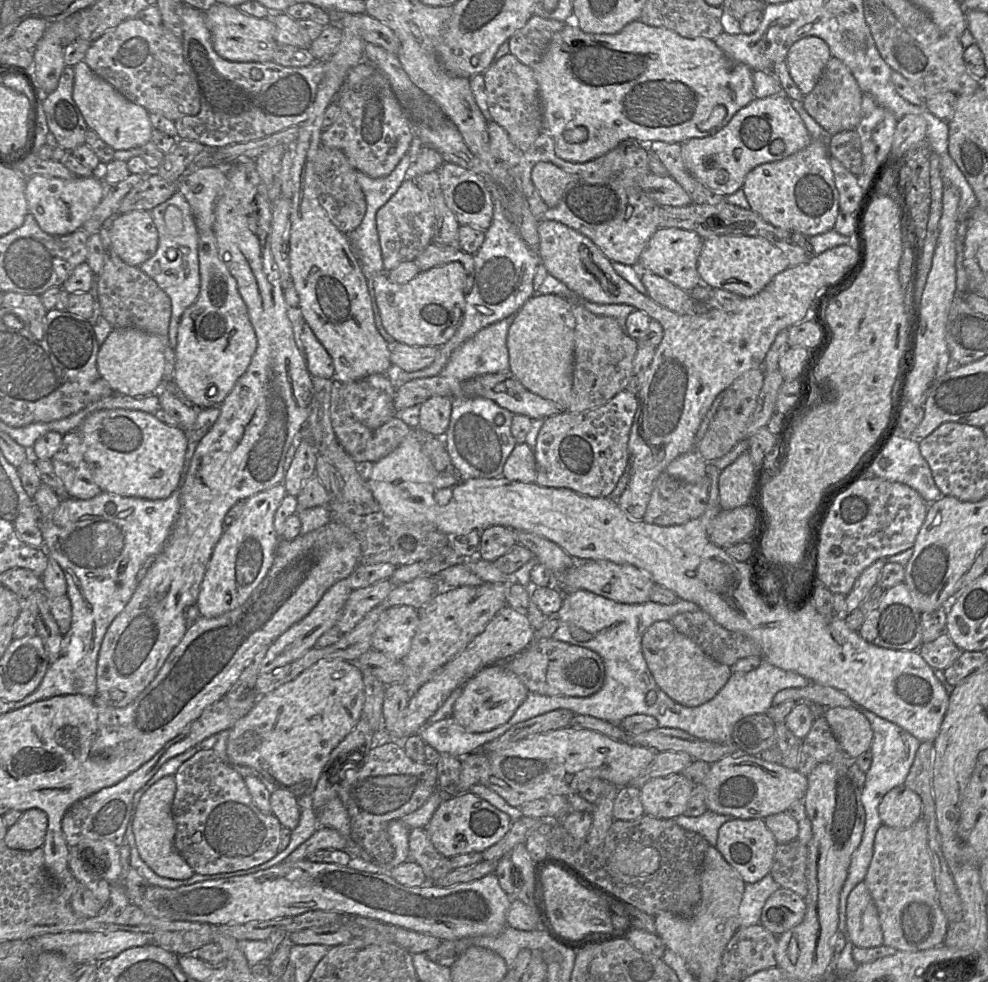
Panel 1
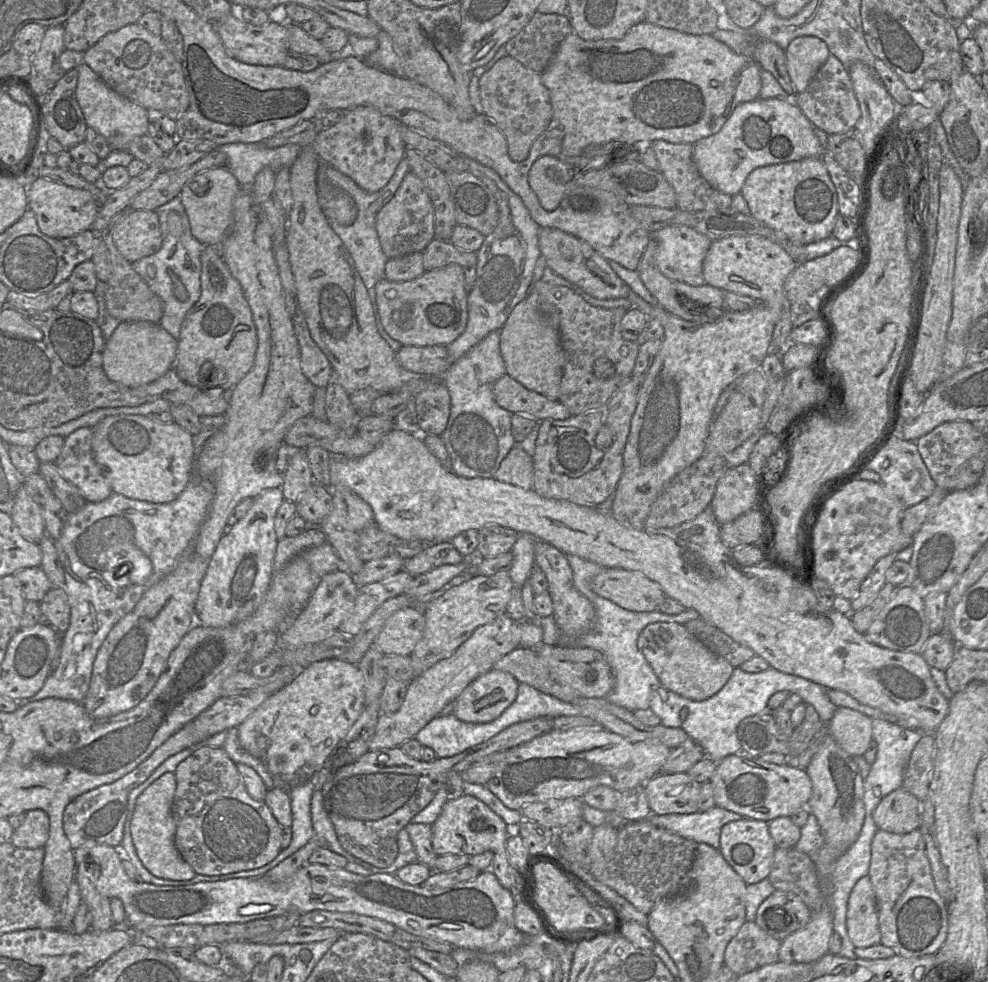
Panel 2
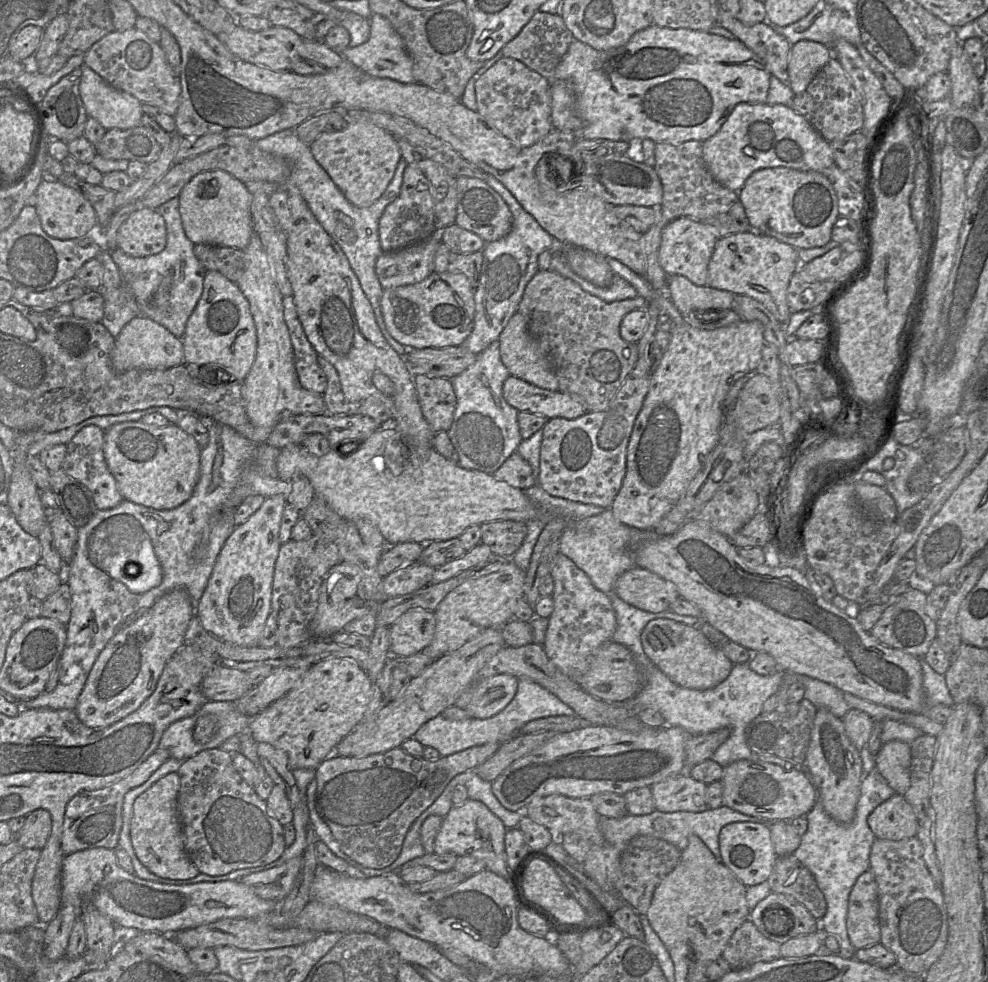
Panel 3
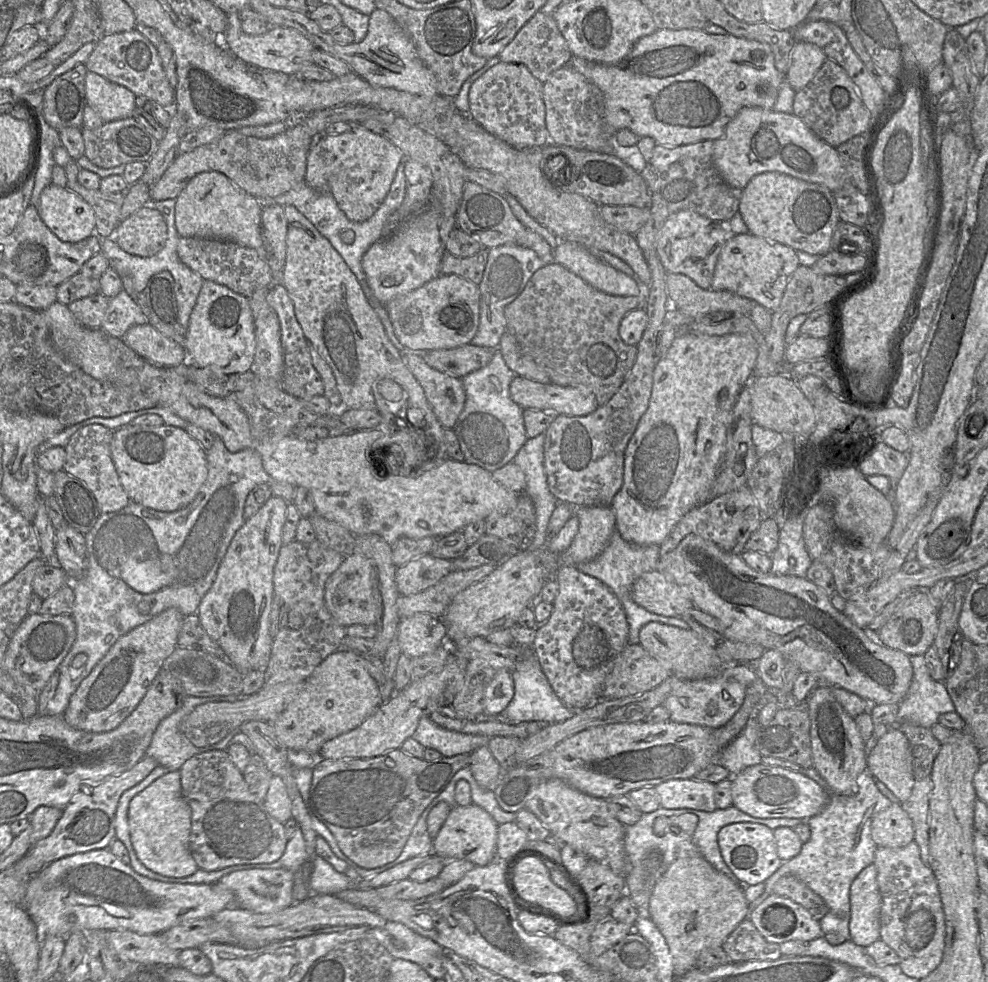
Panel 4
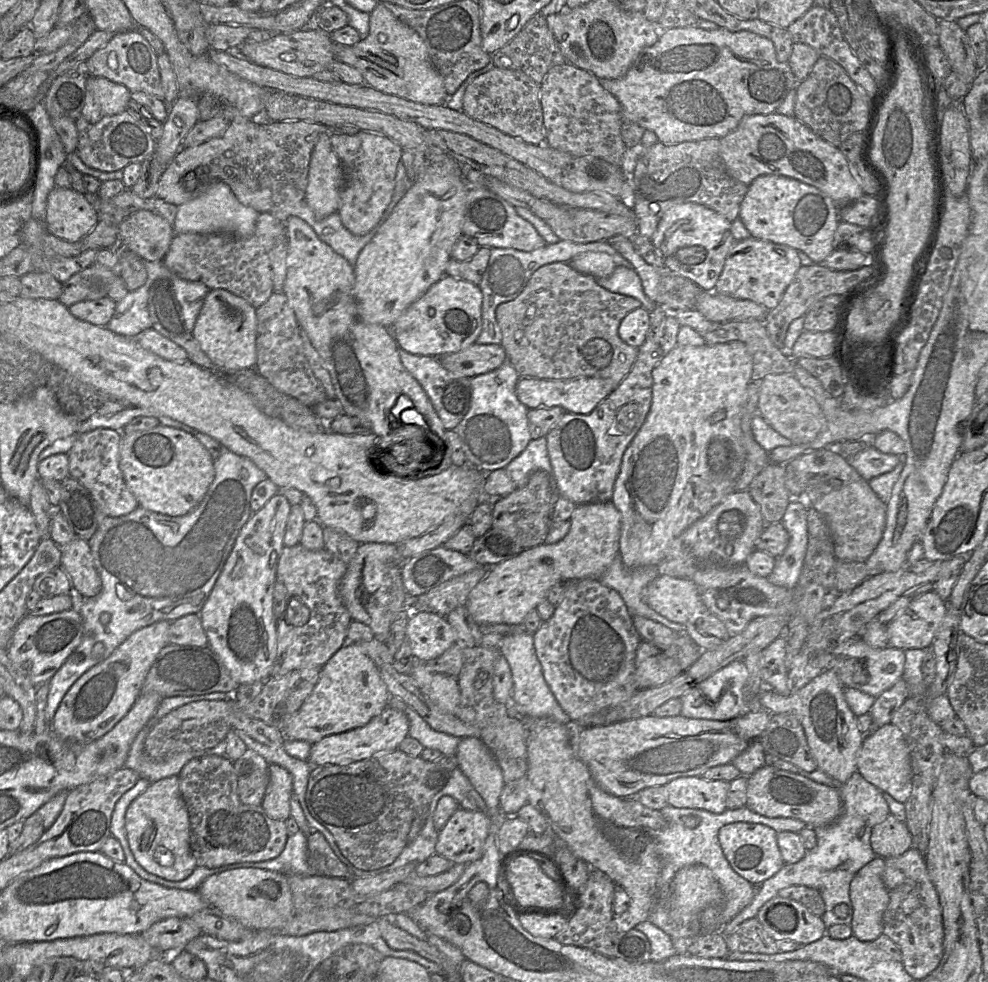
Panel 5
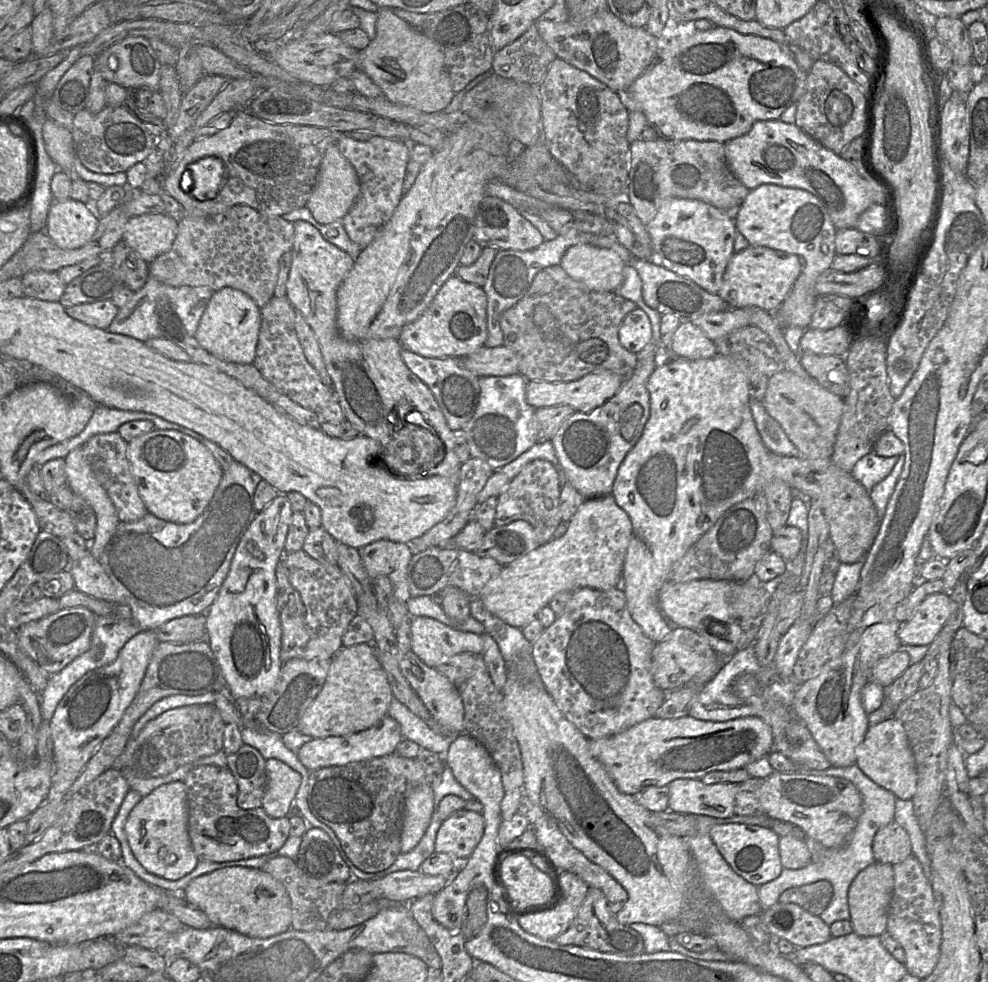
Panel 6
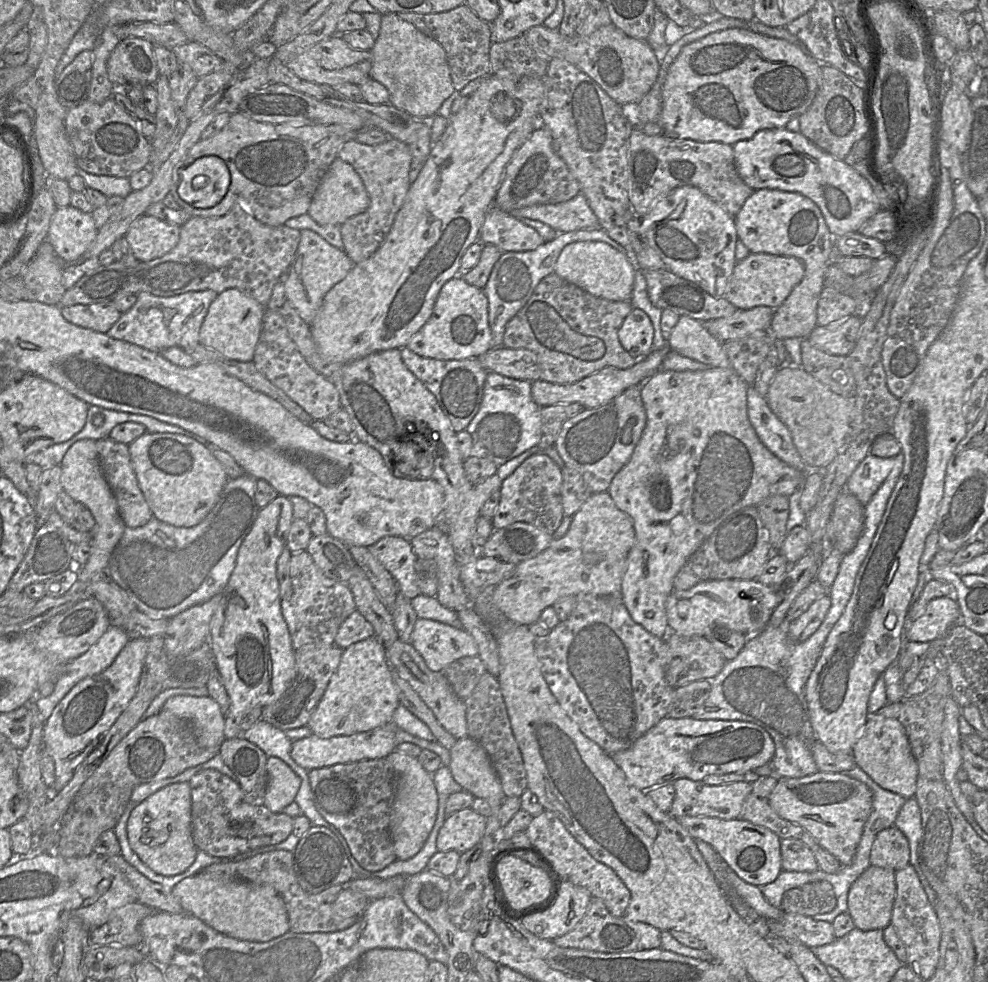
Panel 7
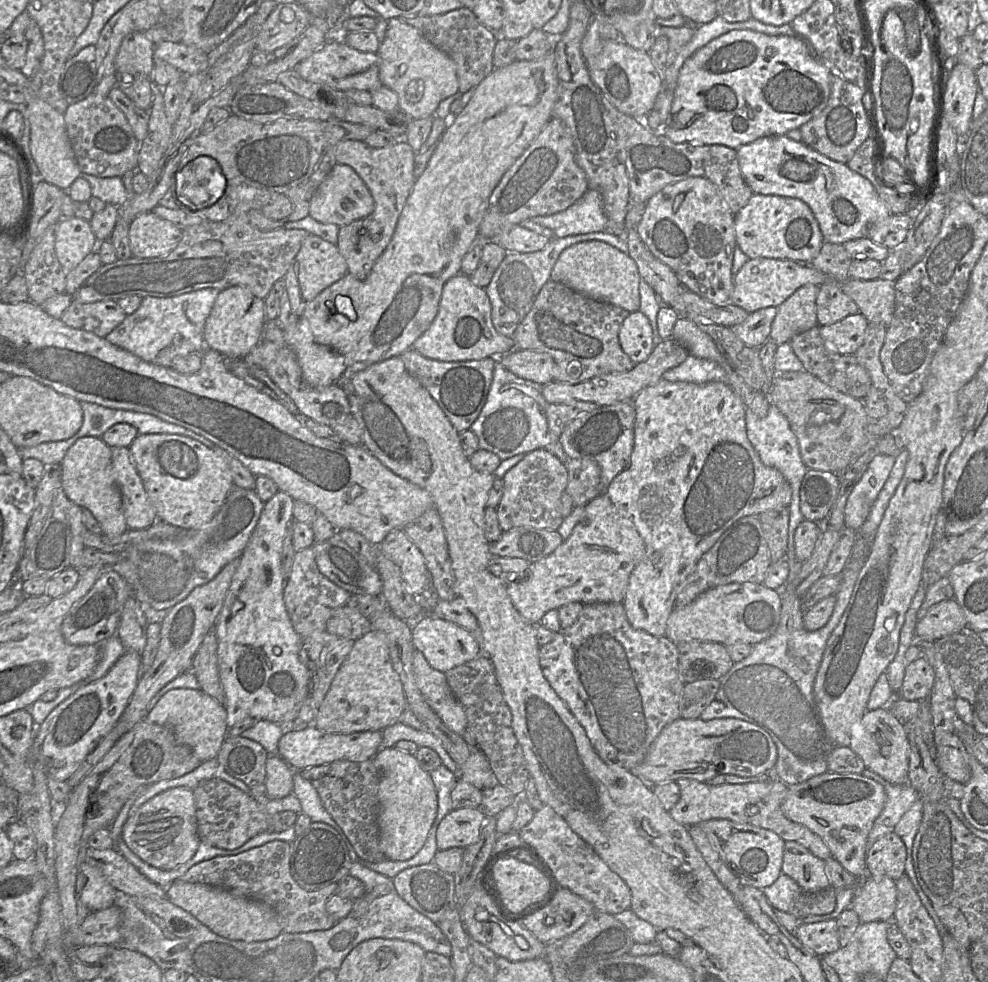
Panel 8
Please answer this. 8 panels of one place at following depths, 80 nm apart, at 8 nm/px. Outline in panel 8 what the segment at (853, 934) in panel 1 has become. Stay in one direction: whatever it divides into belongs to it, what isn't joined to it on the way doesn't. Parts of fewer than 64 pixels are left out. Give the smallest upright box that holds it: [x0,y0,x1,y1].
[851,876,897,923]

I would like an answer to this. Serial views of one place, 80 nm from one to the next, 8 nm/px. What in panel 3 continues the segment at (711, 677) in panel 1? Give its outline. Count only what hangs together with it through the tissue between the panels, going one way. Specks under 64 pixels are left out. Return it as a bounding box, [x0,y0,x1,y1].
[641,619,733,690]

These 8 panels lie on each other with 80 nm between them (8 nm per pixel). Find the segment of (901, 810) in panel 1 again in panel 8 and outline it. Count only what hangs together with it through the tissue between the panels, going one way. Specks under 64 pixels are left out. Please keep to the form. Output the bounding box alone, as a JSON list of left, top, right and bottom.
[867,832,907,881]

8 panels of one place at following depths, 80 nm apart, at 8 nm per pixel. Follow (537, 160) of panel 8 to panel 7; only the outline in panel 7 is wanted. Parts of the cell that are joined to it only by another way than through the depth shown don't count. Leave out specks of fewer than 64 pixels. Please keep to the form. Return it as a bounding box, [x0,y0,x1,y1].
[494,126,580,212]

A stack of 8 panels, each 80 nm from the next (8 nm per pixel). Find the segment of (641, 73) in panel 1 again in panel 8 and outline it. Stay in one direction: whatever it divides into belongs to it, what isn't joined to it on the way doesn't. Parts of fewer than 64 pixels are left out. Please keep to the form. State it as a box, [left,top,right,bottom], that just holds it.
[665,30,833,150]

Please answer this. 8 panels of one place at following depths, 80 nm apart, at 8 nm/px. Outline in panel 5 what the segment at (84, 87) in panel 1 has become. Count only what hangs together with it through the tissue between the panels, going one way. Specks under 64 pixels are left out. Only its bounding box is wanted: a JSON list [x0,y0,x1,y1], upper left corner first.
[87,75,131,117]

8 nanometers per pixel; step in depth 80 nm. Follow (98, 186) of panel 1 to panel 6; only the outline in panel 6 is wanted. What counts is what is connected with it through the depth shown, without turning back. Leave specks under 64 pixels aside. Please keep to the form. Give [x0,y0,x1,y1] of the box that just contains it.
[45,201,100,250]

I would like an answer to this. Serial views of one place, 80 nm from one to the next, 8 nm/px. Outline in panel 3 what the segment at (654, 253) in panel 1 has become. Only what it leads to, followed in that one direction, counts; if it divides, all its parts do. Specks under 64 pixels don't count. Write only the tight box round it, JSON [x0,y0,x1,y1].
[658,217,719,286]

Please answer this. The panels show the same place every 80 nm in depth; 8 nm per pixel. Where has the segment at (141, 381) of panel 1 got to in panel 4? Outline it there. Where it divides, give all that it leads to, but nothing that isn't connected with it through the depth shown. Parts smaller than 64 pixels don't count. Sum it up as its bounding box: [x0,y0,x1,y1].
[122,323,189,367]

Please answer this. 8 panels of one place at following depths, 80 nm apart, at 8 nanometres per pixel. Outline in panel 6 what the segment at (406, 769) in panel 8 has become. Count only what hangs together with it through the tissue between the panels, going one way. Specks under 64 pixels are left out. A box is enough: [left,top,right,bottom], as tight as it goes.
[401,784,434,852]

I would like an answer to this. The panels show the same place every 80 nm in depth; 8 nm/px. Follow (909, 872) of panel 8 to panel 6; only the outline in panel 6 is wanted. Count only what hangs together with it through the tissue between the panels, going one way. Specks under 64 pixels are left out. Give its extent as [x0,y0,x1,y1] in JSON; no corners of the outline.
[894,799,931,875]

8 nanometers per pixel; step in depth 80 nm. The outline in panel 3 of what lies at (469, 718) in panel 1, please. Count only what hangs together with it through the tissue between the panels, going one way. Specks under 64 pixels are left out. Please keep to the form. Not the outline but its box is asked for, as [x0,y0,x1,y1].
[464,674,518,719]

